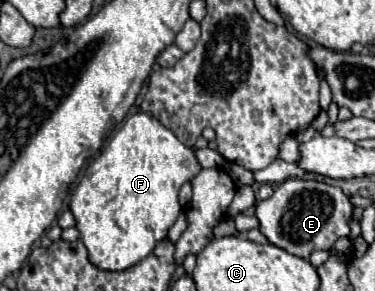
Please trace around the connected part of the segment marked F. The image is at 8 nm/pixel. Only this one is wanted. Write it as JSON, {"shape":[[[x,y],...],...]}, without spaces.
{"shape":[[[140,111],[130,115],[120,131],[116,131],[110,143],[100,151],[100,155],[88,165],[70,199],[70,211],[76,217],[76,227],[80,231],[82,243],[88,249],[90,261],[104,271],[122,271],[144,259],[154,245],[168,235],[168,229],[182,211],[178,203],[178,191],[184,183],[192,181],[200,169],[202,167],[196,159],[196,151],[186,147],[152,113]]]}

